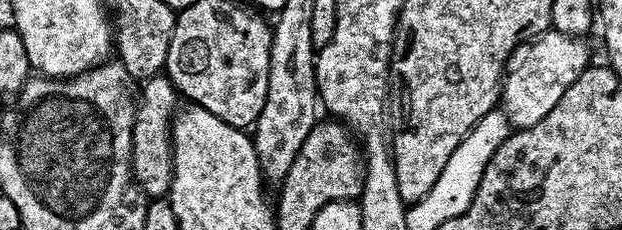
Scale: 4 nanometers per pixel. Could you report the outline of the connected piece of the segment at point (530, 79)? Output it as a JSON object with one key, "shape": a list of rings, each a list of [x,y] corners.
{"shape":[[[548,30],[534,40],[518,44],[507,60],[507,70],[501,85],[501,111],[507,121],[516,129],[528,128],[561,99],[561,94],[577,82],[577,78],[592,63],[591,52],[587,49],[586,39],[568,36],[566,32]]]}

